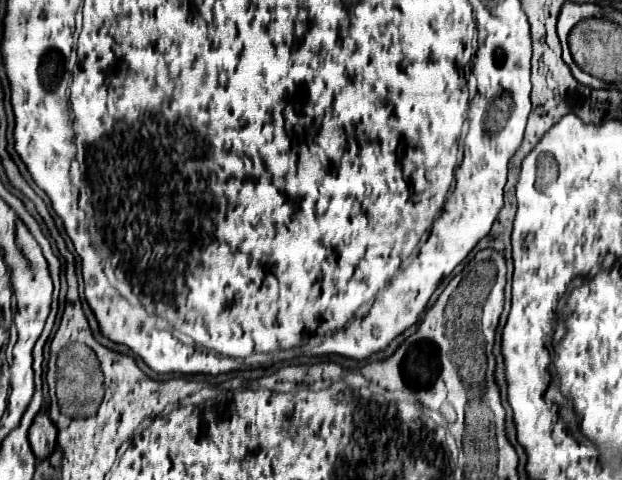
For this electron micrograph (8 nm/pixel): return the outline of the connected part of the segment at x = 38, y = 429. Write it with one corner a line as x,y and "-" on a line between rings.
41,410
37,418
33,418
33,426
29,428
29,444
33,446
33,454
37,460
45,460
53,452
55,438
57,438
55,424
47,416
47,412

